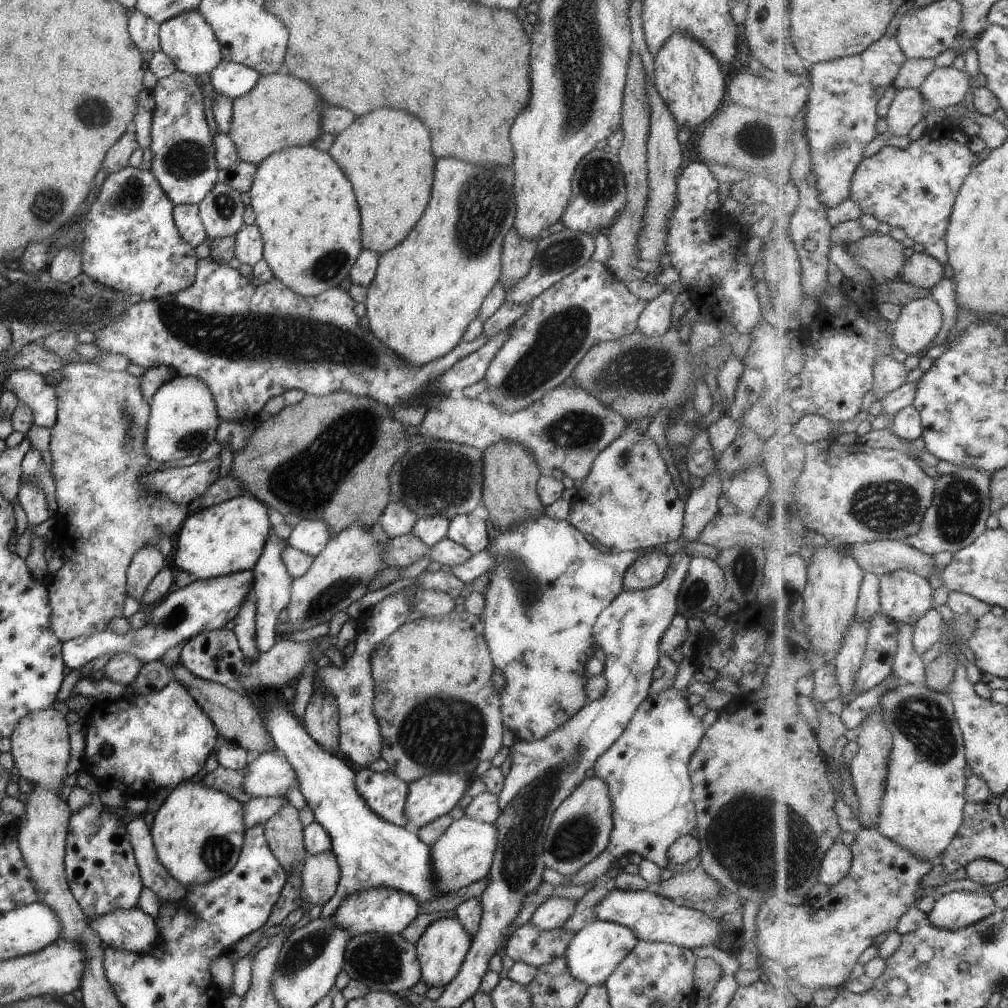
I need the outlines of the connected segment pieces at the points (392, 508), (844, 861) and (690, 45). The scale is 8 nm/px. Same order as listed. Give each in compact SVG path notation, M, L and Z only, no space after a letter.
M390 500L379 515L377 524L388 534L389 538L407 534L418 519L406 504L401 501Z
M839 840L826 853L826 858L822 864L820 882L829 887L834 887L845 880L851 870L853 859L854 853L852 850Z
M682 32L671 33L663 46L656 52L654 56L654 87L673 115L678 130L686 126L690 131L699 126L703 120L707 120L713 114L713 111L719 106L719 102L725 98L723 94L726 94L725 76L721 71L721 65L710 52L707 52L706 48L703 48L702 44Z

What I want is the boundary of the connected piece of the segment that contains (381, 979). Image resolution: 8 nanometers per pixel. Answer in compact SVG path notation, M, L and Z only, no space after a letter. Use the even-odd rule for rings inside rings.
M361 933L345 945L342 969L351 980L364 984L369 991L398 994L409 990L420 979L420 964L414 945L399 934Z

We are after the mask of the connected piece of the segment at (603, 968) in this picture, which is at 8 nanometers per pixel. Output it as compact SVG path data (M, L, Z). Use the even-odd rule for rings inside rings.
M591 921L572 936L563 958L572 977L587 985L603 984L616 964L637 944L636 936L619 923Z

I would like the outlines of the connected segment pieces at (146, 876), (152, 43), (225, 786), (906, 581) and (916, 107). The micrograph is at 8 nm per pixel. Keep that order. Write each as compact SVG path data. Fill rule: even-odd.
M136 819L126 824L132 851L136 860L142 886L157 895L161 902L172 903L184 897L186 888L175 877L168 875L157 858L155 847L143 820Z
M134 10L128 14L127 30L131 42L140 50L155 52L160 48L158 35L159 25L145 16L141 11Z
M218 765L213 771L205 774L201 783L208 787L226 792L229 796L237 799L240 803L246 803L248 800L255 798L250 795L243 786L245 771L244 768L231 770Z
M911 571L880 576L881 608L893 620L915 625L935 606L935 589L926 577Z
M899 89L885 117L888 132L895 136L907 136L923 115L923 98L920 89Z

